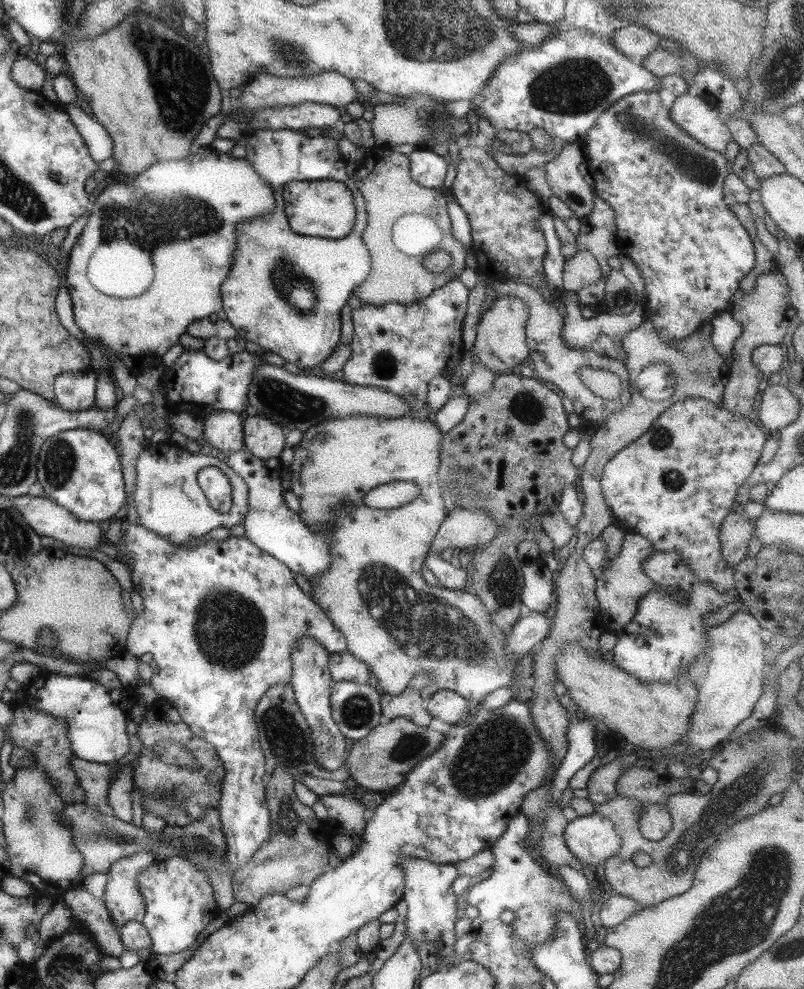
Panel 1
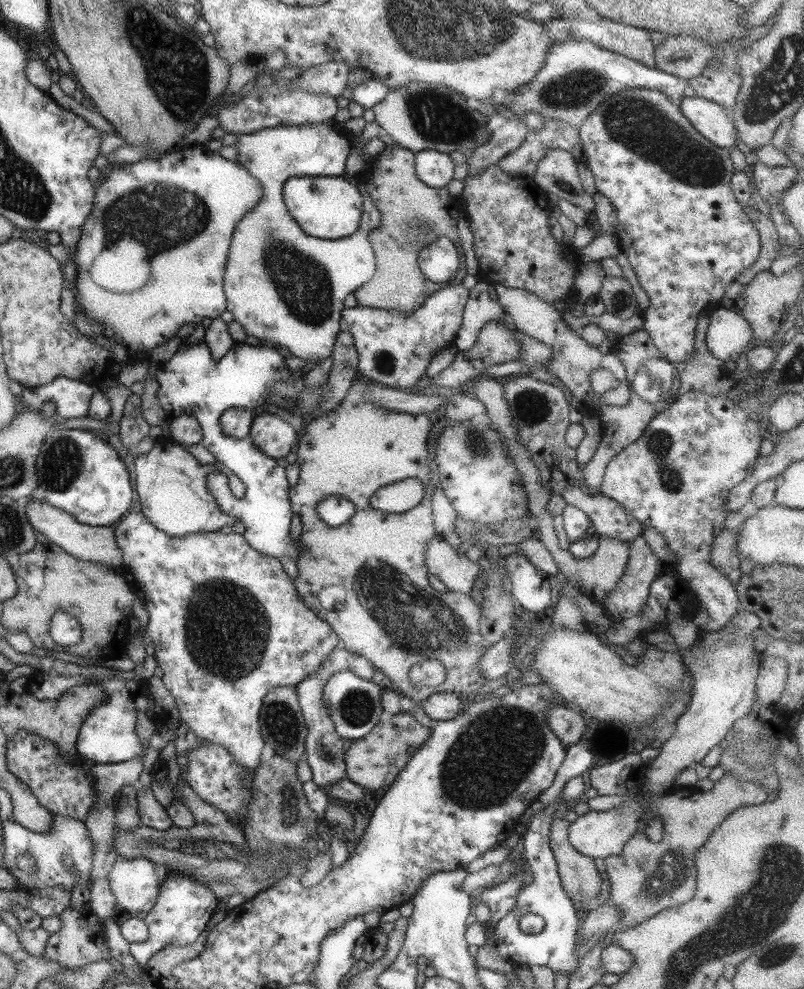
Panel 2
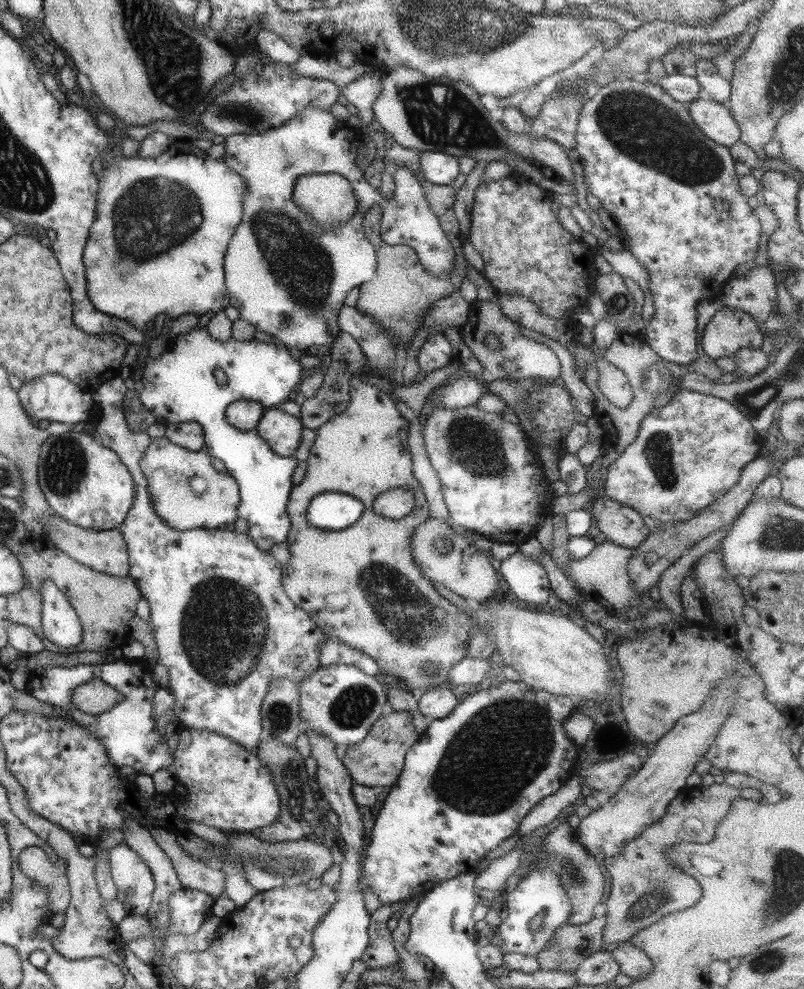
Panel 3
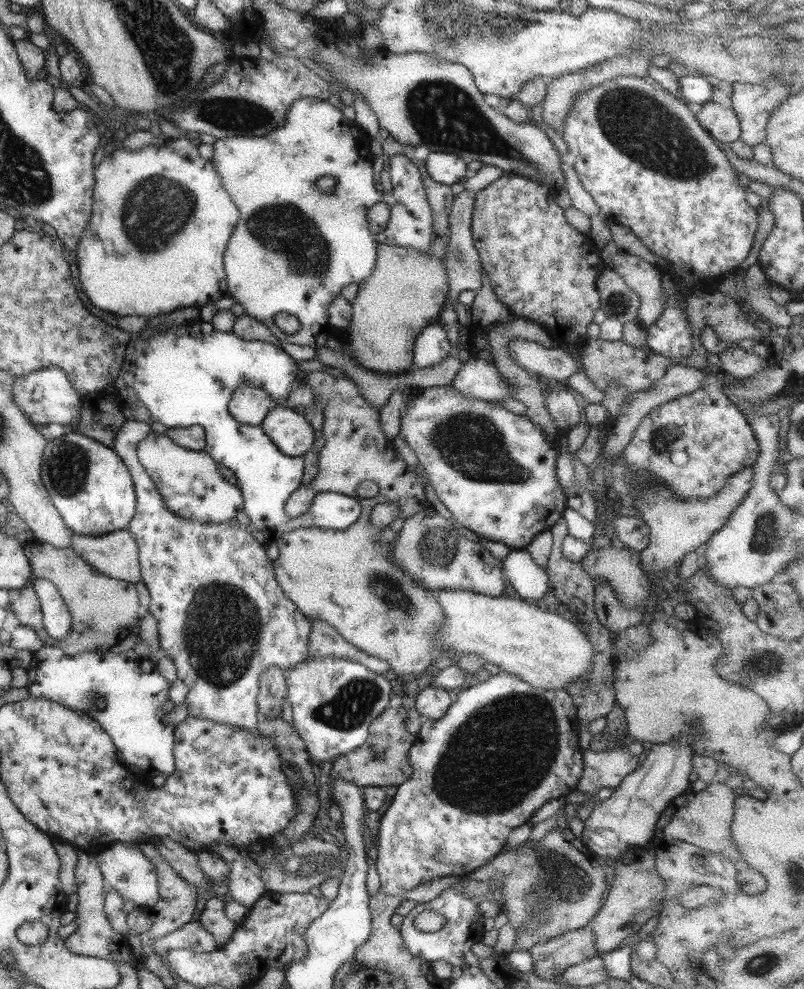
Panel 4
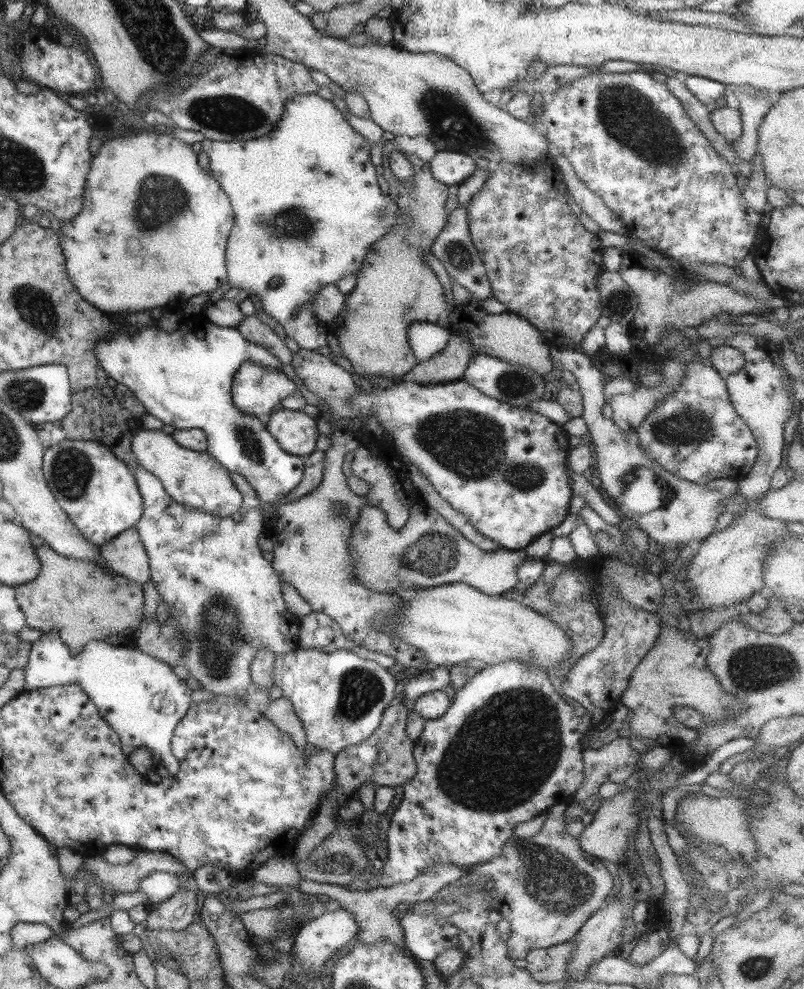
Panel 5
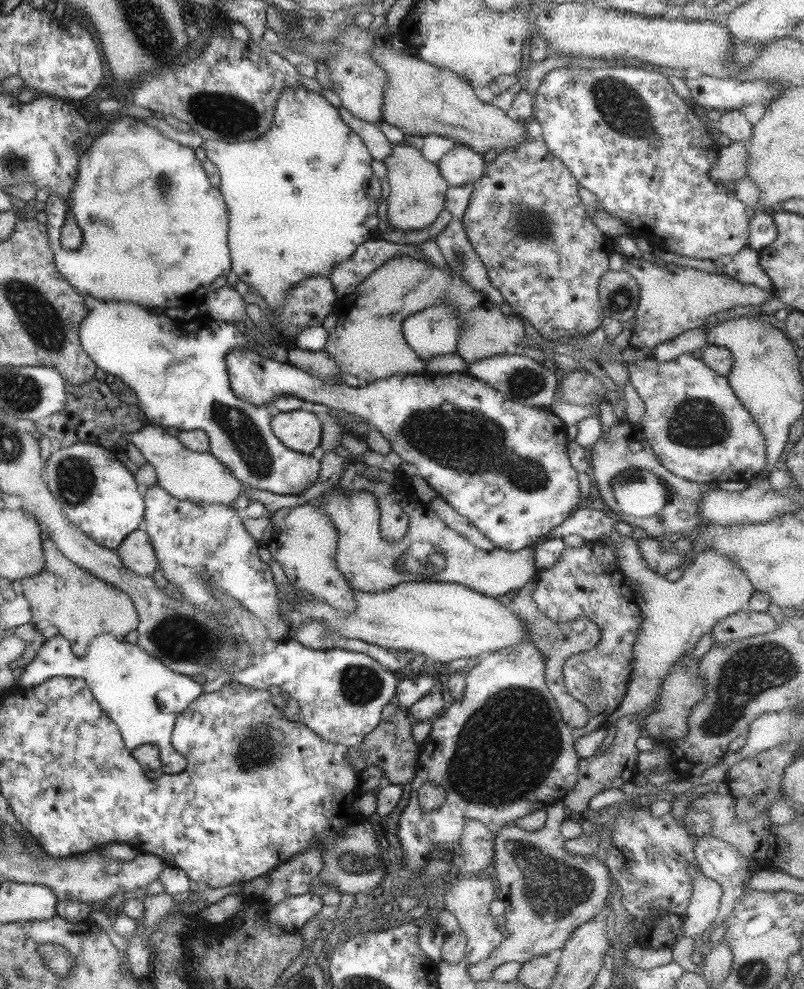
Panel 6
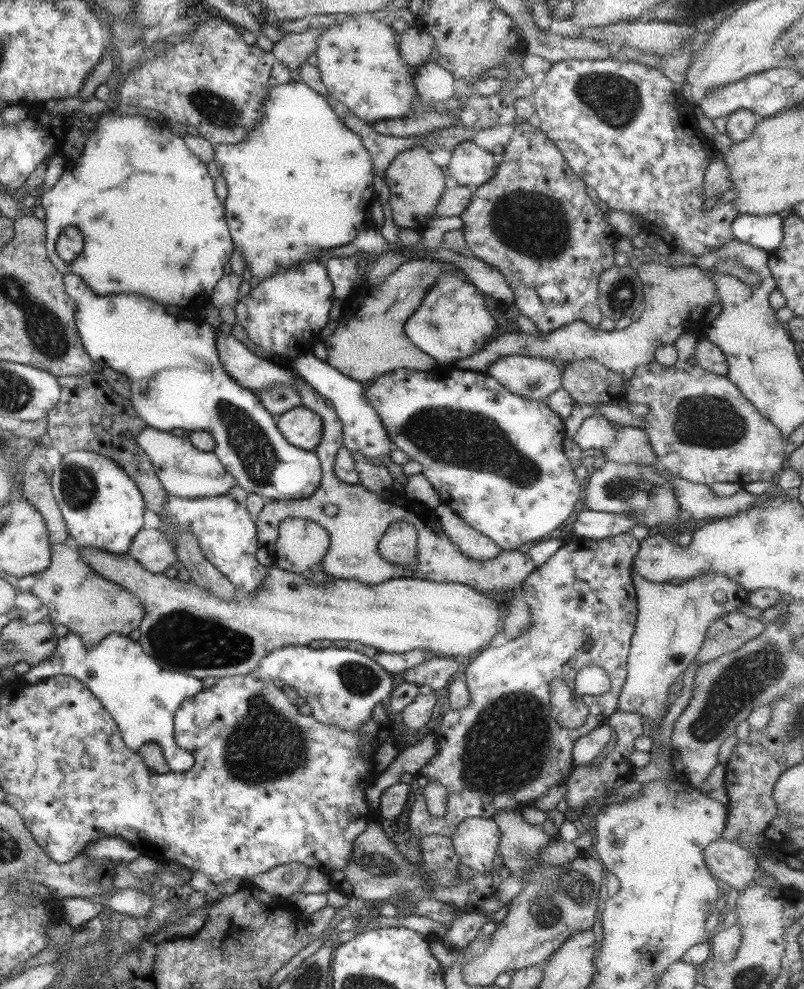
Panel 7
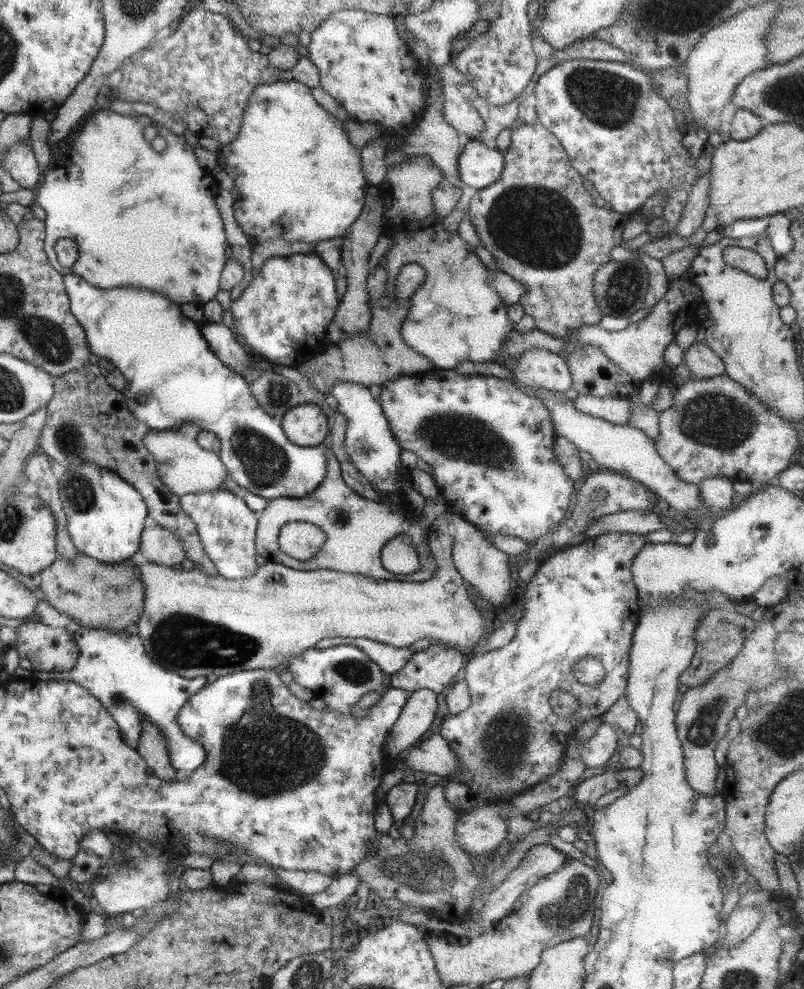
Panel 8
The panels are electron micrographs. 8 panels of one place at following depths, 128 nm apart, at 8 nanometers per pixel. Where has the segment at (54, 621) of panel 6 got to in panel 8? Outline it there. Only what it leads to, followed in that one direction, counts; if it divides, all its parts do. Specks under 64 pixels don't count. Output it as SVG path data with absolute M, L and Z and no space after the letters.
M80 551L73 559L57 555L56 560L39 573L41 584L38 591L50 606L59 613L68 614L82 628L125 631L128 626L138 624L145 604L144 587L135 573L135 566L131 559L108 564Z

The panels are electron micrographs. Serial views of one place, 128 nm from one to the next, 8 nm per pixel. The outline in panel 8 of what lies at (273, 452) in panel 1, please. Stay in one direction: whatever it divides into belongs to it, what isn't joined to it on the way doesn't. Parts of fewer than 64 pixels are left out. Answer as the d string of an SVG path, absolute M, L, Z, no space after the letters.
M305 402L285 412L282 419L281 427L292 444L314 447L327 442L330 422L319 406Z

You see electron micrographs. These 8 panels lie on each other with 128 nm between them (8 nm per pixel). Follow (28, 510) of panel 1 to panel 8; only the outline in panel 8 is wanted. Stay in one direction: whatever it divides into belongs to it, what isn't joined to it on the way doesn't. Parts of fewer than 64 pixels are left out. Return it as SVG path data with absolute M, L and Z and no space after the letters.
M161 527L144 528L139 550L148 563L160 566L180 564L185 559L180 539L168 529Z

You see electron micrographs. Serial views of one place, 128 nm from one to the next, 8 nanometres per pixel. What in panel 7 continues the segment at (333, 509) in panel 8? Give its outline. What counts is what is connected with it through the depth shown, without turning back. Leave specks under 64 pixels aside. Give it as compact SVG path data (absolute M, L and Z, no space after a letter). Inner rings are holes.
M295 372L295 386L298 394L301 396L303 406L321 416L323 422L323 434L321 436L320 444L316 447L315 453L318 456L322 470L322 480L318 490L314 492L313 496L308 499L287 499L282 501L269 500L264 506L264 509L254 518L256 528L258 530L257 538L260 547L266 547L272 557L275 556L274 545L278 539L278 530L280 524L284 521L284 517L300 517L306 520L312 520L319 526L322 526L330 536L329 551L325 554L321 565L324 567L324 572L332 577L341 577L346 580L352 580L354 577L358 582L370 584L372 586L378 585L381 582L394 578L419 578L420 580L431 580L432 582L459 582L466 586L472 587L474 590L487 595L492 595L494 592L498 594L508 594L509 590L520 586L532 571L536 569L534 561L525 549L516 551L500 551L495 557L485 561L471 561L456 545L450 542L450 538L439 527L436 513L432 509L428 509L421 503L400 501L397 499L385 500L380 498L378 494L372 494L364 486L346 484L338 480L334 475L334 463L337 452L343 447L343 424L338 418L337 412L333 407L328 407L325 398L316 392L308 382L301 376L297 376ZM332 504L338 508L338 513L335 516L327 516L324 514L324 508ZM392 522L408 522L412 524L417 532L417 558L418 562L413 567L403 567L398 563L391 563L379 553L379 543L384 536L384 532L388 530L388 526Z

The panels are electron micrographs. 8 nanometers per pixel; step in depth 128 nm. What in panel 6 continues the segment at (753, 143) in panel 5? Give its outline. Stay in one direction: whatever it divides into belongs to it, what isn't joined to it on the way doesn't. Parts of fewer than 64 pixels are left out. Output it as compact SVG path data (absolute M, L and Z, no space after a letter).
M732 142L727 147L720 147L719 159L714 168L710 169L710 178L726 184L733 180L738 181L747 176L749 152L748 142Z

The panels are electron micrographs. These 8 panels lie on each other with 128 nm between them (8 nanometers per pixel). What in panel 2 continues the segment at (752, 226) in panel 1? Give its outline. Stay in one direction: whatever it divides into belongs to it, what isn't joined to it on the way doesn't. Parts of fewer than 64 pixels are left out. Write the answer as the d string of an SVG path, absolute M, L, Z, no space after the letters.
M742 203L742 212L752 221L760 235L761 254L758 260L746 272L737 277L740 284L746 285L752 282L759 273L770 271L771 263L779 257L781 244L775 224L770 217L766 217L756 208L753 209L748 203Z

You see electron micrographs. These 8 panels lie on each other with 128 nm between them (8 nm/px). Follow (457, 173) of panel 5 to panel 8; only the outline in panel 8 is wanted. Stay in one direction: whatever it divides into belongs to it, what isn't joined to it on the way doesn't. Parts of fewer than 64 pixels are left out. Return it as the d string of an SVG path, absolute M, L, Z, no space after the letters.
M464 139L464 147L457 158L459 179L480 190L500 178L504 168L503 151L491 149L481 141Z

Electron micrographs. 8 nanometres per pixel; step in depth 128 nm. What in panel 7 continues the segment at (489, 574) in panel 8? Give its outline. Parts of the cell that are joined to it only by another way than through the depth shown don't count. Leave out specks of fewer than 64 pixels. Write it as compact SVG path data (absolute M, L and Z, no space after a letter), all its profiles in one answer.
M441 504L433 510L439 527L471 561L485 561L495 557L501 550L488 536L465 525L448 506Z

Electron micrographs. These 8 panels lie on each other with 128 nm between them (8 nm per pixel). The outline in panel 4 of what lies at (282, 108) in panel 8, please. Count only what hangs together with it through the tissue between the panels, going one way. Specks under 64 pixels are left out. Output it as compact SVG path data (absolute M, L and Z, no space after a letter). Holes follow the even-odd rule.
M308 97L294 102L284 127L262 138L228 137L217 139L213 144L215 153L210 161L240 210L240 220L224 254L227 296L243 306L245 314L263 322L280 341L314 348L326 346L328 338L334 337L336 332L329 320L328 307L341 296L345 286L358 284L373 273L380 243L412 247L420 252L431 250L434 219L420 169L403 154L393 156L390 161L392 190L390 194L378 191L369 149L371 140L354 121L345 118L342 110L328 101ZM320 176L334 176L338 180L334 194L320 194L314 188L314 182ZM382 201L391 205L389 223L382 233L372 234L366 215L369 208ZM280 312L296 316L300 330L287 334L279 329L274 316Z

